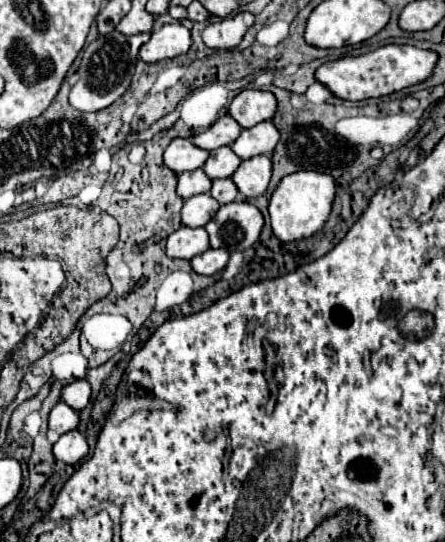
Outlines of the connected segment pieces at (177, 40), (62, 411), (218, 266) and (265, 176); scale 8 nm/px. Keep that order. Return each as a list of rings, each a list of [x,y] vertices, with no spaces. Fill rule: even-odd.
[[[181,23],[163,25],[161,29],[153,31],[151,39],[139,49],[139,59],[145,63],[157,63],[163,59],[171,59],[177,55],[187,53],[191,47],[191,33]]]
[[[59,401],[51,413],[49,413],[49,431],[55,431],[59,435],[75,429],[79,425],[79,413],[75,409],[71,409],[69,405],[65,405],[63,401]]]
[[[207,249],[205,253],[191,259],[191,267],[199,275],[217,275],[225,269],[229,253],[225,249]]]
[[[259,155],[243,161],[231,179],[247,199],[263,195],[271,179],[271,157]]]

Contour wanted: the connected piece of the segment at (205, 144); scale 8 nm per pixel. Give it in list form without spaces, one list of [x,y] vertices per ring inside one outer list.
[[[221,115],[209,129],[197,133],[191,137],[191,143],[199,149],[205,149],[205,151],[213,151],[217,147],[223,147],[223,145],[231,145],[241,133],[241,127],[235,119],[231,119],[229,115]]]

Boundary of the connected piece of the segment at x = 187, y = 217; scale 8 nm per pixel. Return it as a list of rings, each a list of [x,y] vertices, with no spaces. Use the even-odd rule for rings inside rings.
[[[209,195],[189,197],[181,209],[181,223],[187,227],[203,227],[219,209],[219,203]]]

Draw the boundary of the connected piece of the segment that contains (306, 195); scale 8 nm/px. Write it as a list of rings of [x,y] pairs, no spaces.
[[[299,171],[283,177],[283,181],[279,181],[269,201],[269,217],[271,217],[271,227],[275,237],[283,243],[289,243],[317,233],[325,225],[331,213],[333,197],[335,197],[335,181],[327,173]]]

